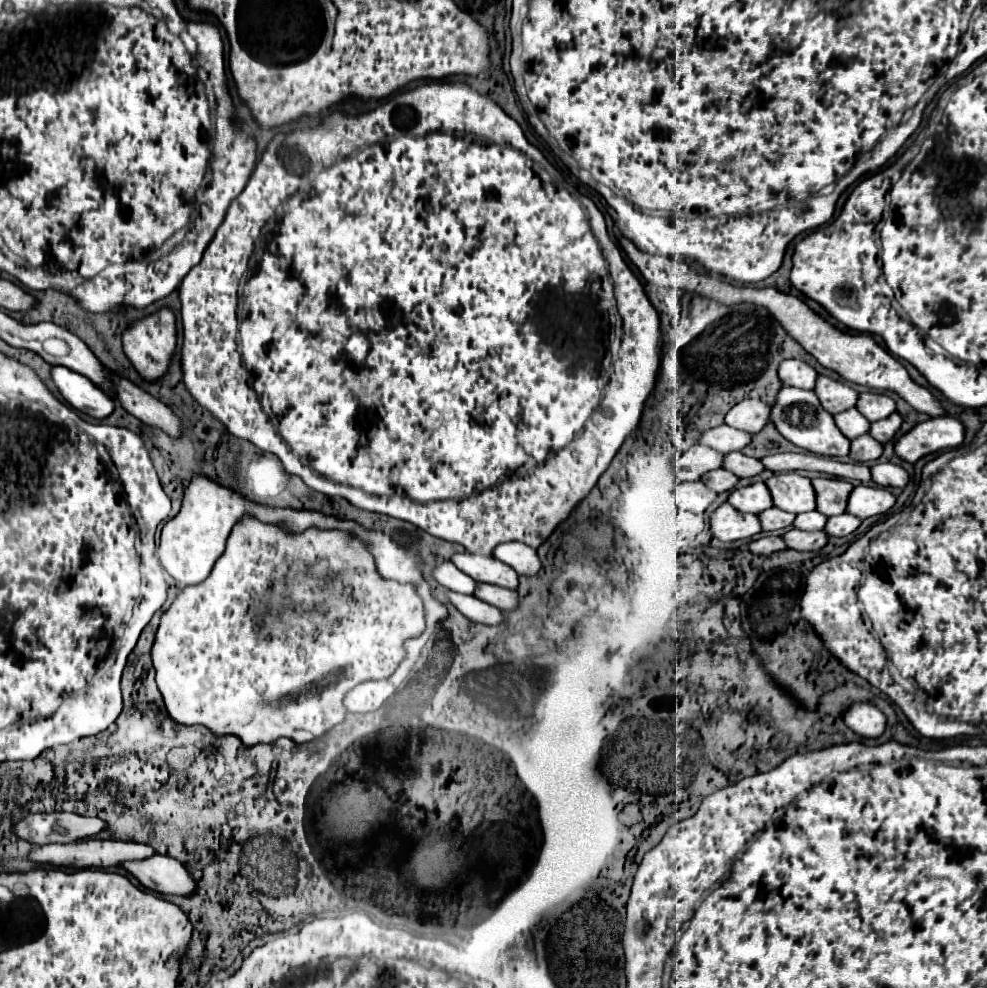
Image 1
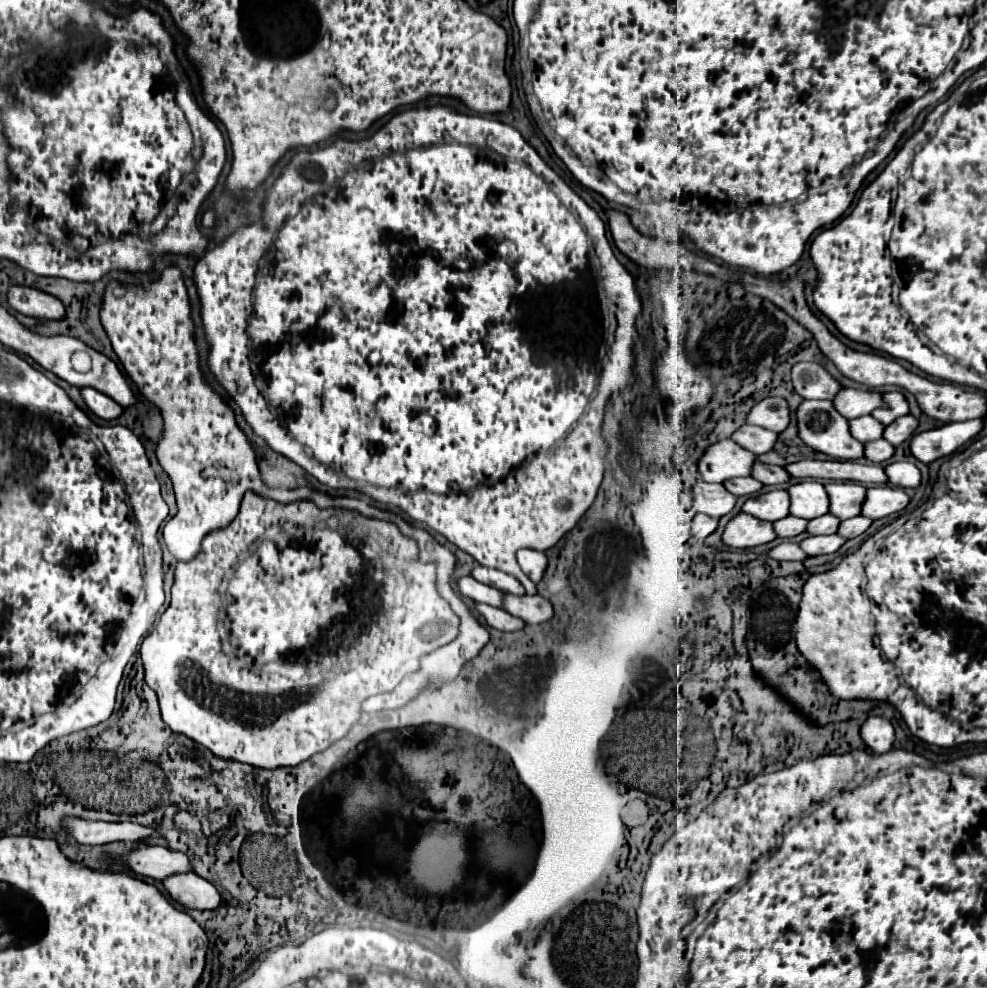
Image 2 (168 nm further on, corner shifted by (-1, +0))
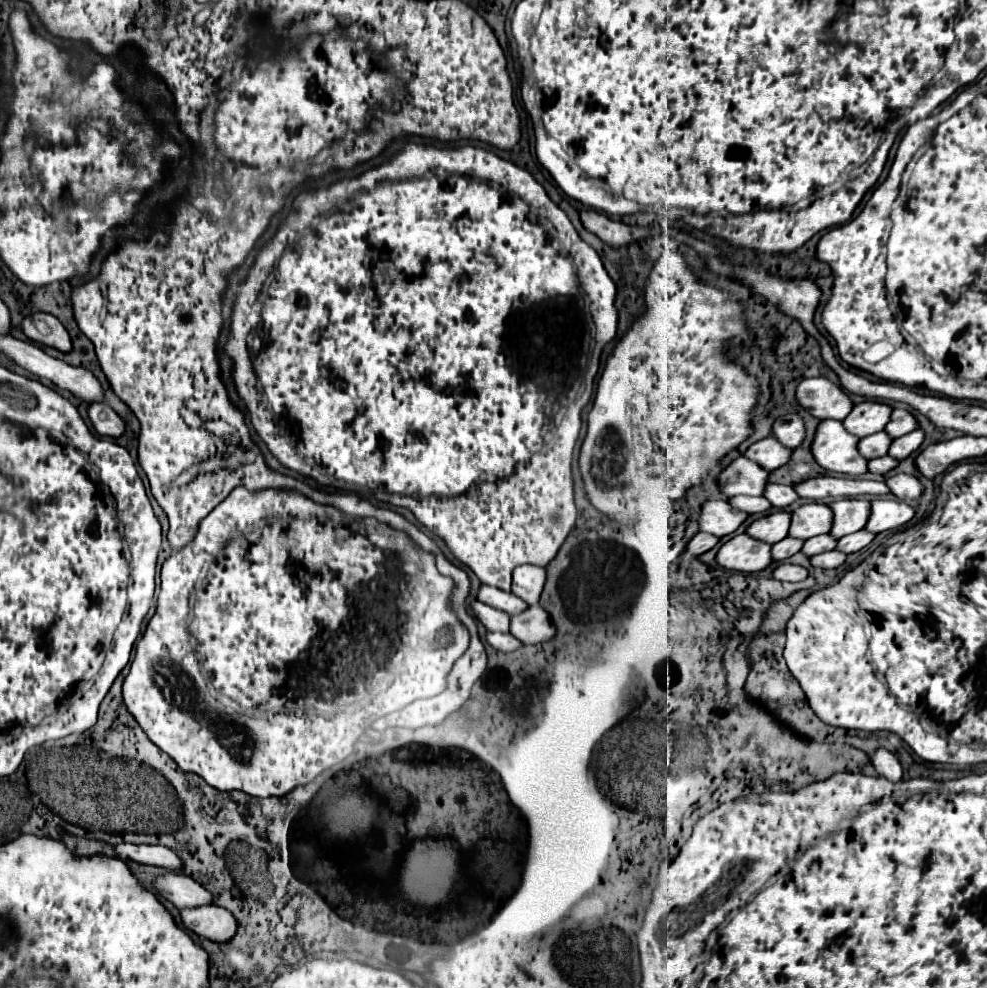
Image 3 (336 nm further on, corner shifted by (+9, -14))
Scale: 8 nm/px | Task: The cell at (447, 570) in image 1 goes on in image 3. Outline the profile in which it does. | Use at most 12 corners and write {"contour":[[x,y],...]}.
{"contour":[[475,601],[477,619],[489,629],[509,633],[509,615]]}

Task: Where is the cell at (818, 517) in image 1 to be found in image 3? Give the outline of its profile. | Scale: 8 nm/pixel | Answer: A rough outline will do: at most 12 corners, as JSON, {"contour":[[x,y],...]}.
{"contour":[[817,535],[801,551],[807,557],[833,551],[837,539]]}

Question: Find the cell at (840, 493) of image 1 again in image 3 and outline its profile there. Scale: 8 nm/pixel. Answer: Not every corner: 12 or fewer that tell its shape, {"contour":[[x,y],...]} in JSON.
{"contour":[[839,499],[835,515],[835,539],[861,531],[871,515],[869,501]]}

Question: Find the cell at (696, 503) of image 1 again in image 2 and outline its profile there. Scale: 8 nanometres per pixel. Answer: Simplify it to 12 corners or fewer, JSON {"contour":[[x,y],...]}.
{"contour":[[719,483],[693,485],[693,509],[723,517],[735,505]]}

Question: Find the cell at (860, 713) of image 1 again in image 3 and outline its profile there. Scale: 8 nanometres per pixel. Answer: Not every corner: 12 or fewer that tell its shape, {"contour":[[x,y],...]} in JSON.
{"contour":[[877,749],[871,763],[891,783],[901,781],[903,769],[887,749]]}

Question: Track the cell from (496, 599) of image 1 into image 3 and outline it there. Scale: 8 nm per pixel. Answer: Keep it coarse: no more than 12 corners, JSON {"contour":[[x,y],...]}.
{"contour":[[541,607],[511,617],[511,635],[537,645],[557,633]]}

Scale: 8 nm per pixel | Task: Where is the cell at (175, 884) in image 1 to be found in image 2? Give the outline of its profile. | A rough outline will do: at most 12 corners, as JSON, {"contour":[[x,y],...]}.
{"contour":[[173,873],[163,887],[187,909],[215,909],[217,889],[195,873]]}

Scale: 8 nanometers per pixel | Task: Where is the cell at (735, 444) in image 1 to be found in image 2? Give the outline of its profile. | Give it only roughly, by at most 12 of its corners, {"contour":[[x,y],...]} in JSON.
{"contour":[[743,425],[731,435],[751,453],[767,453],[777,433]]}

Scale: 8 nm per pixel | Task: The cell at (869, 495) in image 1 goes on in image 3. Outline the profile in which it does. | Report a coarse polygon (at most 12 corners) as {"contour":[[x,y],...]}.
{"contour":[[873,501],[871,533],[897,529],[915,509],[903,501]]}

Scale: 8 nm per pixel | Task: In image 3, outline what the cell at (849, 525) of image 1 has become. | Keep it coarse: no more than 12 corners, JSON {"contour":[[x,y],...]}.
{"contour":[[861,529],[839,539],[837,549],[855,553],[867,547],[875,533]]}

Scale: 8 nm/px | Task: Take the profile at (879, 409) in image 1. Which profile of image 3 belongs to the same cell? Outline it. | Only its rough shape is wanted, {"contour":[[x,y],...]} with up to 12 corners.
{"contour":[[895,409],[885,431],[895,439],[919,429],[917,419]]}

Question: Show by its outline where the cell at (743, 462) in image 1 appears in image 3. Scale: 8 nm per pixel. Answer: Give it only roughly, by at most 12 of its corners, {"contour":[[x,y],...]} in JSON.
{"contour":[[769,483],[765,497],[777,509],[785,509],[799,499],[787,485]]}

